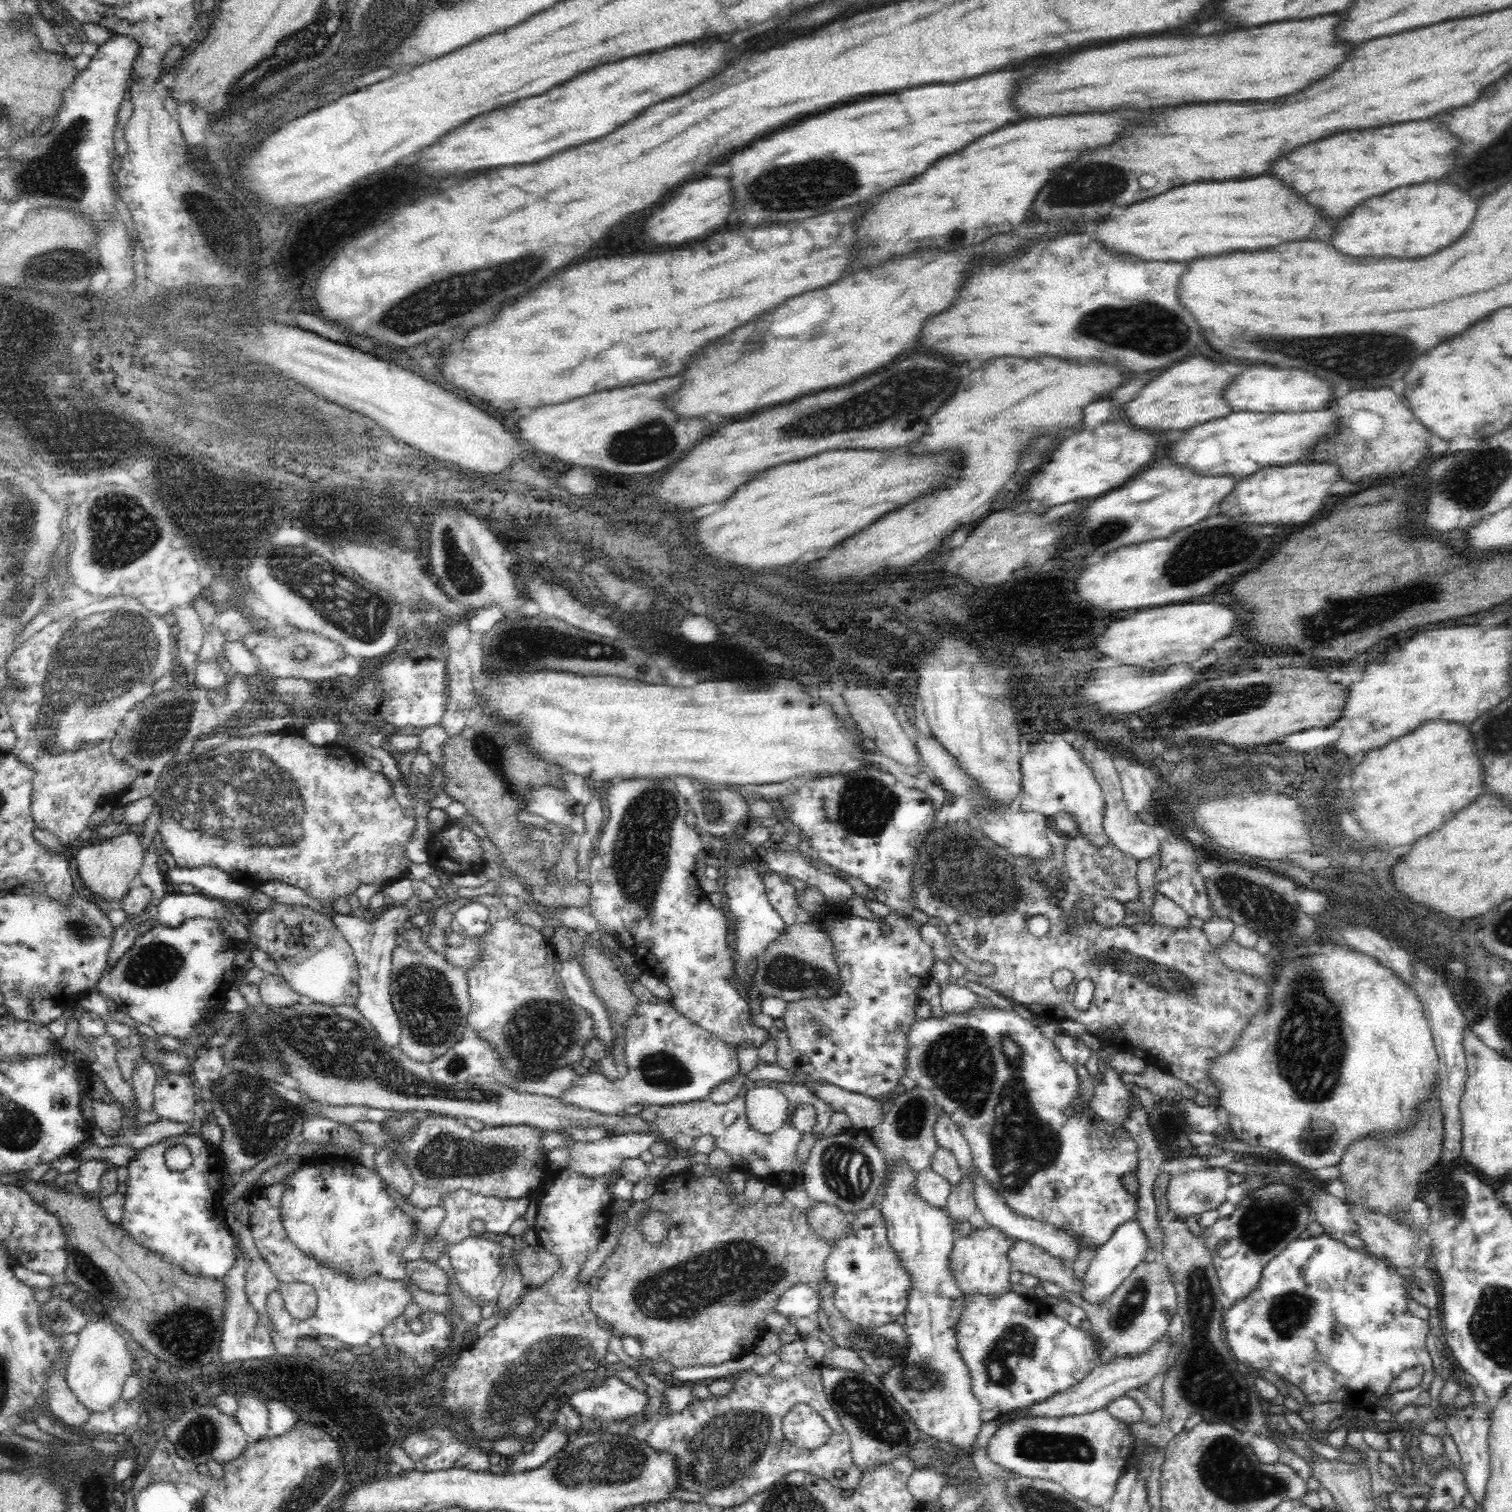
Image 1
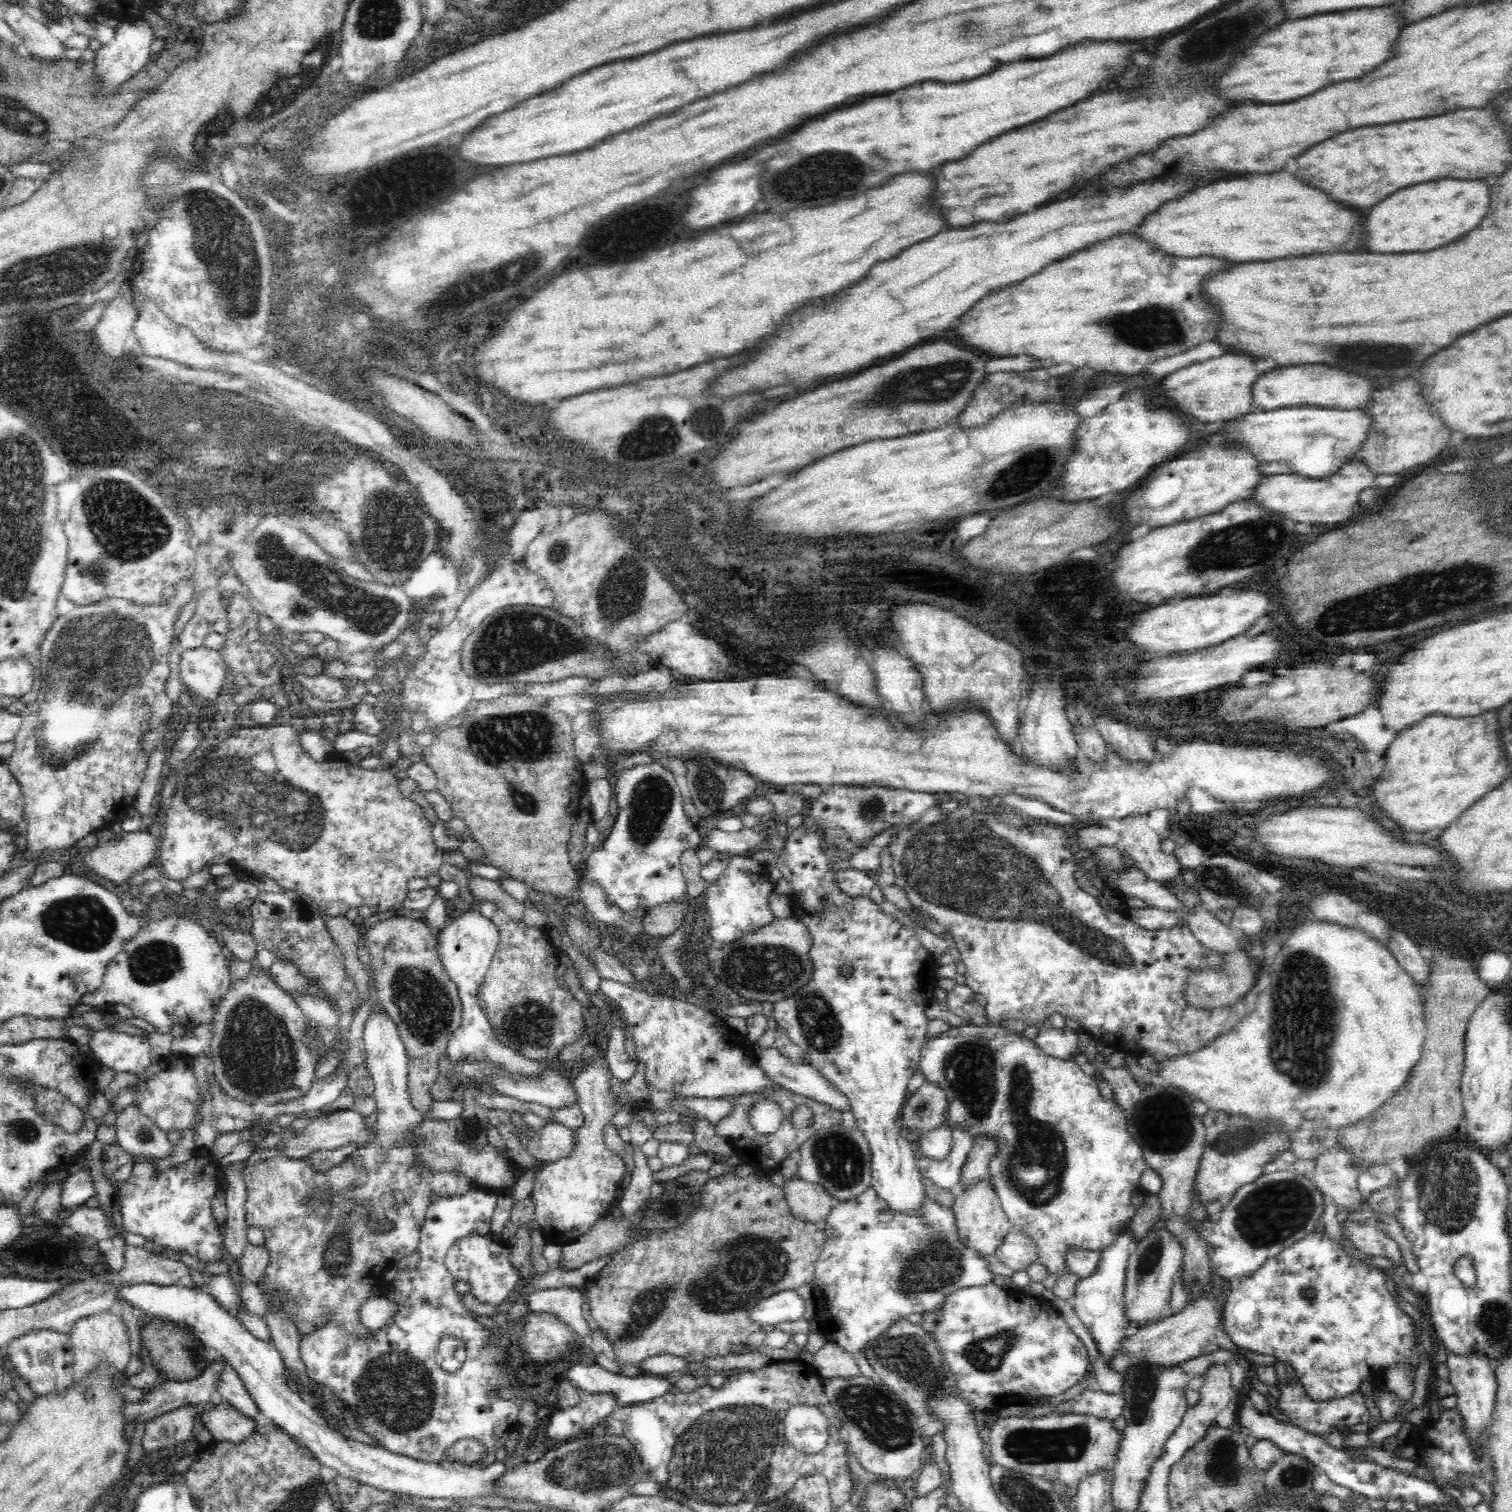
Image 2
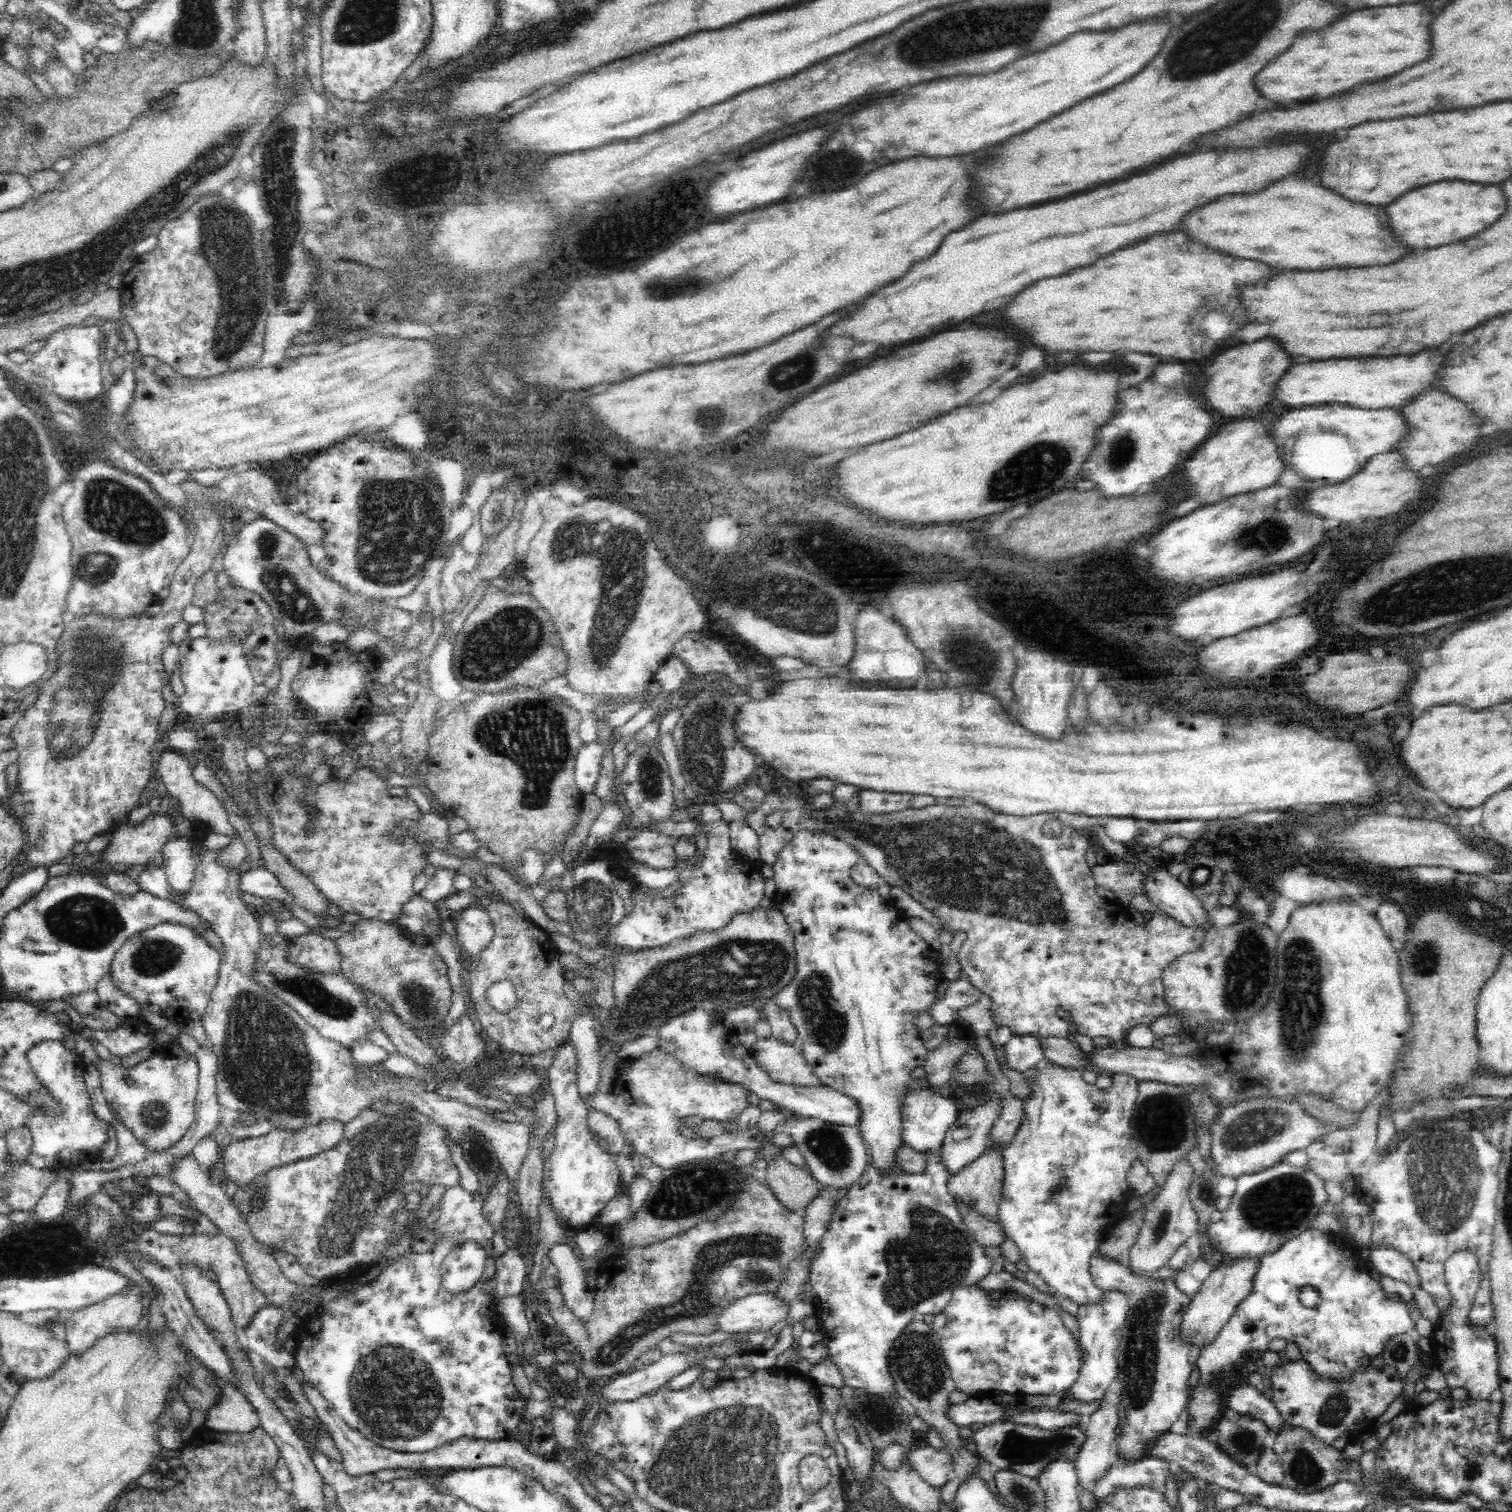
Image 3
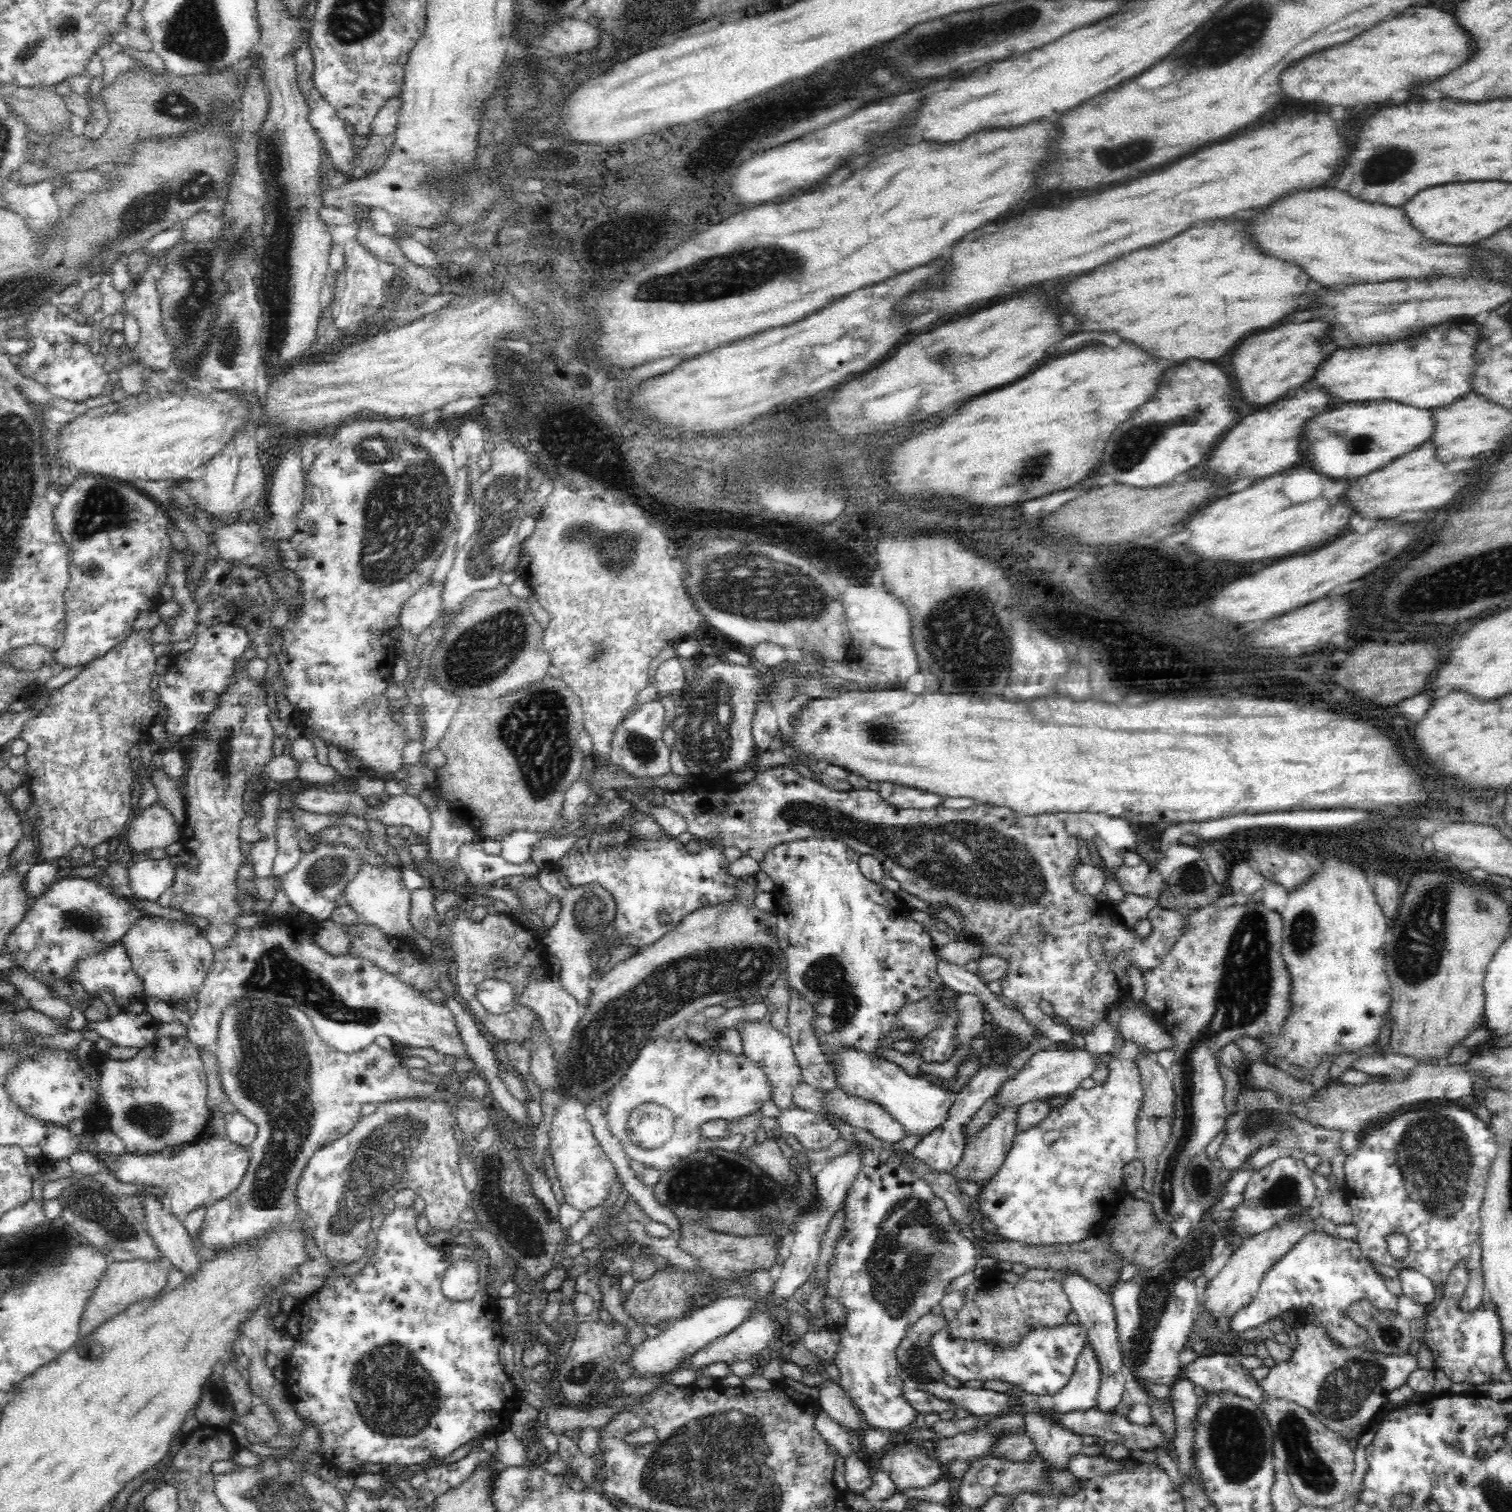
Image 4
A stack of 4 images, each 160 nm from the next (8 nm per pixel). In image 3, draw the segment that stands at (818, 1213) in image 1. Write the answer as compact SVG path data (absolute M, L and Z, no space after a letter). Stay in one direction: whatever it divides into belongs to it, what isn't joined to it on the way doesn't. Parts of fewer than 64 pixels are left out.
M782 1156L768 1163L766 1181L776 1199L794 1214L806 1210L805 1208L822 1192L818 1189L817 1182L804 1168L793 1166Z

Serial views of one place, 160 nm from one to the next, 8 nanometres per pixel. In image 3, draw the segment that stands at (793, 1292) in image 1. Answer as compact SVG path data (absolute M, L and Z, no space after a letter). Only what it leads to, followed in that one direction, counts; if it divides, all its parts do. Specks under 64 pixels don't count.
M774 1293L750 1294L724 1309L717 1324L724 1332L775 1332L786 1323L790 1309Z

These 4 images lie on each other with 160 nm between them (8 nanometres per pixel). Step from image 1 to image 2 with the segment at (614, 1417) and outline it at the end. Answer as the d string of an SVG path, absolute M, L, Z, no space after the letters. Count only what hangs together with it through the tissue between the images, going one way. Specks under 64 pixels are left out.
M582 1363L572 1366L567 1370L567 1378L580 1391L581 1395L608 1393L608 1395L612 1395L616 1399L616 1406L620 1407L653 1401L655 1398L670 1391L670 1377L652 1374L636 1375L635 1377L617 1375L596 1363L591 1366L583 1365Z

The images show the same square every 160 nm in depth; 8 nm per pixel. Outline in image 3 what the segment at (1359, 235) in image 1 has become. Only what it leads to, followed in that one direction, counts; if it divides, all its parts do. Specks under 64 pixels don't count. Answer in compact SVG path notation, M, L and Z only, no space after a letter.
M1438 182L1428 184L1400 196L1386 208L1390 228L1394 228L1394 236L1402 240L1408 248L1436 248L1462 238L1468 238L1476 232L1482 232L1490 224L1494 224L1500 214L1504 214L1506 202L1498 186L1470 184L1470 182Z

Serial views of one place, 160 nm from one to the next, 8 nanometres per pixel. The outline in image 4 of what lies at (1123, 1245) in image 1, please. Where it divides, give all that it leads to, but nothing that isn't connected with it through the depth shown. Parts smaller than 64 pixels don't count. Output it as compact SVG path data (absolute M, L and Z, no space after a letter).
M1089 1342L1078 1355L1072 1378L1054 1396L1055 1409L1064 1414L1074 1410L1095 1408L1099 1395L1101 1370Z

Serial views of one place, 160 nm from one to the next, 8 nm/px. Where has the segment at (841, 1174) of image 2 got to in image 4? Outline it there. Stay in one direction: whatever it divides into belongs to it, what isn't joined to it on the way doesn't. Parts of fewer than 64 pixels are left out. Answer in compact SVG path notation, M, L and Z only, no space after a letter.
M790 1105L777 1117L777 1126L784 1137L793 1136L804 1150L822 1151L841 1138L824 1115Z

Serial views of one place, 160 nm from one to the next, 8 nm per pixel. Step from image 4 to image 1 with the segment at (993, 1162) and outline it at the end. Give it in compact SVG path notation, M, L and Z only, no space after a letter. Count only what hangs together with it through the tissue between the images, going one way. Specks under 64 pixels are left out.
M992 1227L987 1230L976 1229L976 1232L972 1232L966 1238L957 1237L949 1259L955 1281L964 1298L972 1294L1000 1297L1004 1293L1011 1292L1011 1262L1007 1257L1010 1244L1013 1244L1010 1238Z

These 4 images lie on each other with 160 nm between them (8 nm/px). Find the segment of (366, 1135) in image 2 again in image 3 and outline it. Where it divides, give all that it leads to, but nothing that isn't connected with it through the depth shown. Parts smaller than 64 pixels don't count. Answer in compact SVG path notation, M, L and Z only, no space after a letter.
M326 1120L301 1128L298 1131L278 1131L272 1129L268 1134L252 1137L241 1141L234 1140L226 1148L226 1152L219 1155L224 1162L224 1170L228 1182L236 1182L238 1189L255 1181L256 1177L270 1171L272 1168L304 1160L307 1157L318 1156L318 1153L328 1152L338 1141L345 1138L345 1124Z

